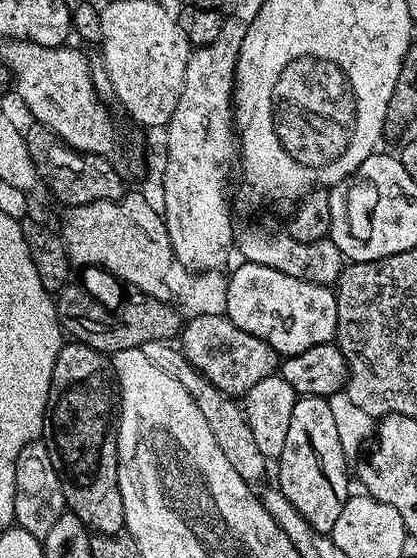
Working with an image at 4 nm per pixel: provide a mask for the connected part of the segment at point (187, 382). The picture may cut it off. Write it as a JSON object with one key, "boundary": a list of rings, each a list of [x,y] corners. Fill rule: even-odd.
{"boundary":[[[171,341],[151,342],[142,349],[156,367],[162,368],[162,372],[174,376],[174,380],[178,380],[178,384],[182,384],[182,388],[186,388],[186,392],[190,392],[194,404],[198,404],[198,412],[202,412],[202,416],[206,416],[206,424],[210,424],[210,432],[214,432],[214,440],[218,440],[218,448],[222,448],[226,460],[233,466],[234,472],[238,472],[238,476],[242,476],[242,480],[246,480],[249,484],[256,484],[256,481],[264,474],[266,460],[262,456],[262,452],[258,452],[258,444],[250,432],[250,424],[246,422],[243,409],[237,403],[235,406],[232,403],[235,401],[229,395],[209,384],[190,364],[190,360],[186,360],[184,351],[180,349],[179,345],[173,344]]]}

